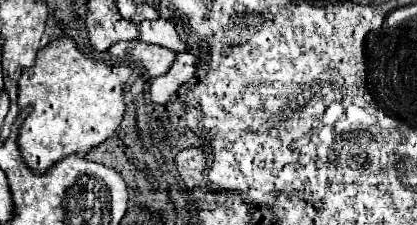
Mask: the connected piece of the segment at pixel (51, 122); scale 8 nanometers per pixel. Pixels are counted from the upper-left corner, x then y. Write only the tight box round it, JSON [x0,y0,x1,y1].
[18,37,132,173]

